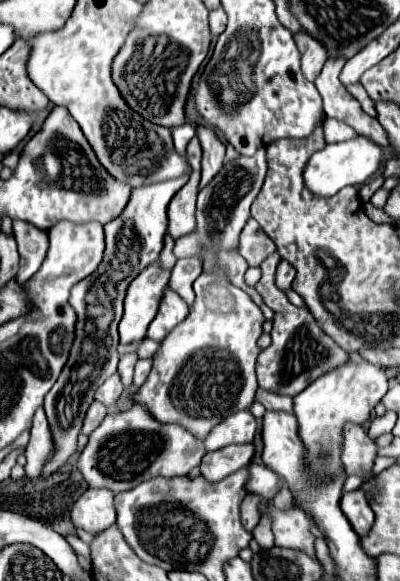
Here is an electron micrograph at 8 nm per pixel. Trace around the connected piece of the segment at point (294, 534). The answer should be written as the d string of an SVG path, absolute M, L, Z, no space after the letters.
M264 501L260 505L260 511L270 511L274 519L274 535L276 535L276 545L278 547L288 547L288 549L300 549L306 551L308 555L314 557L314 535L310 533L312 519L302 511L302 509L288 509L280 511L272 503Z

